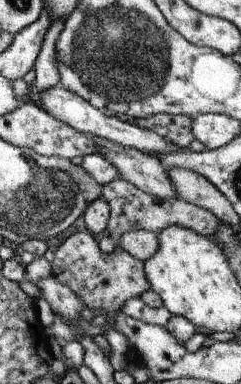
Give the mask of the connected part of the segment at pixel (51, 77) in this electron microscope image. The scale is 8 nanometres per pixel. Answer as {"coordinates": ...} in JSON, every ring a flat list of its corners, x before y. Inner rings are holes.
{"coordinates":[[57,18,48,28,42,50,35,62,36,78,33,84,27,86,27,93,41,94,45,90,60,84,60,75,56,64,55,44,65,25,65,18]]}

